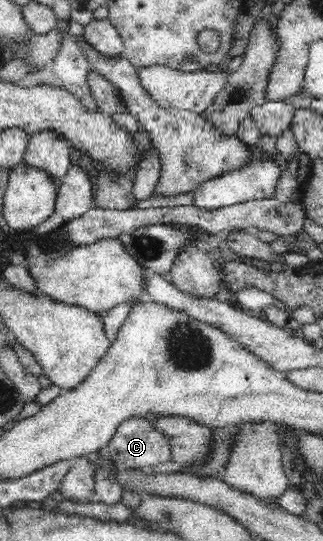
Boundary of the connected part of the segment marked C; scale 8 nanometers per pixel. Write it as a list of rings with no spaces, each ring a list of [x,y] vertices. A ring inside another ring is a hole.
[[[132,416],[120,423],[114,436],[106,446],[108,456],[116,467],[121,469],[150,469],[171,459],[171,444],[168,437],[155,427],[154,420]]]

